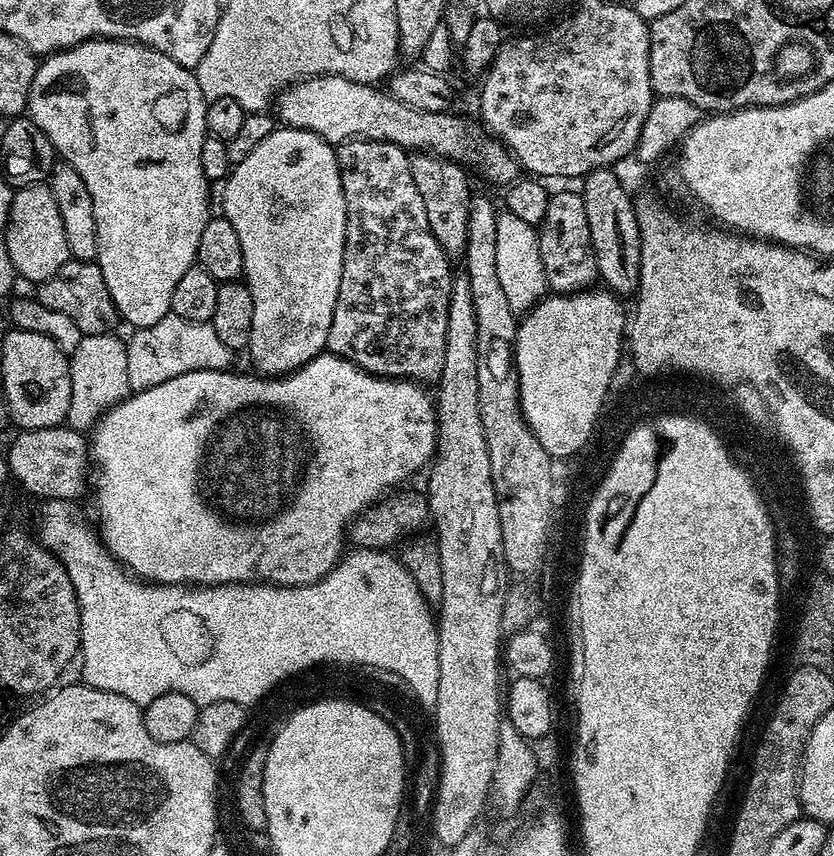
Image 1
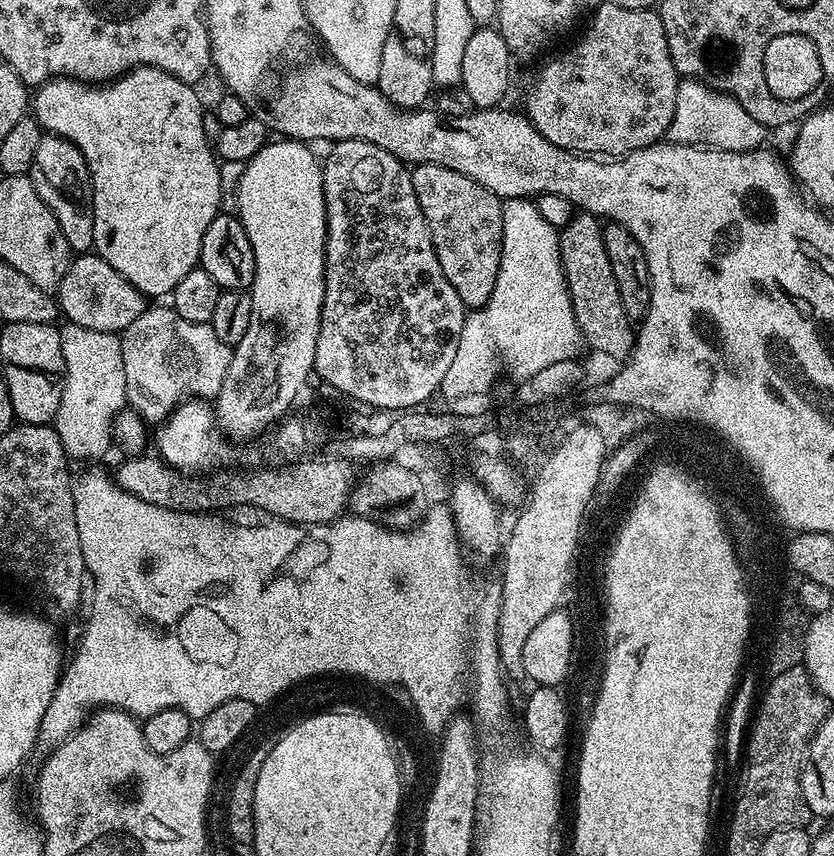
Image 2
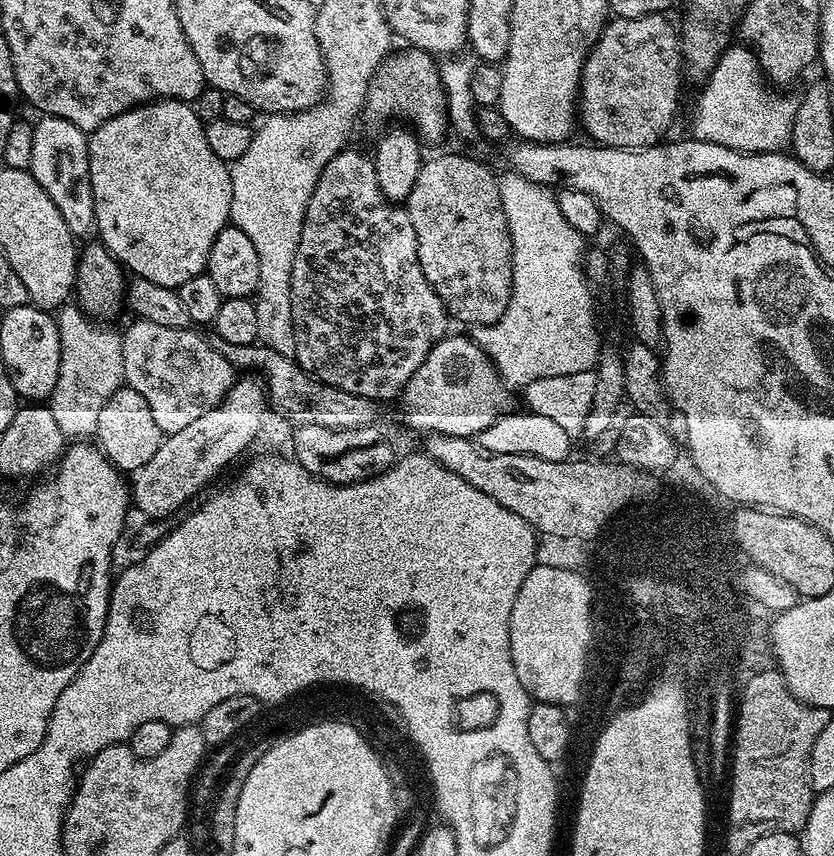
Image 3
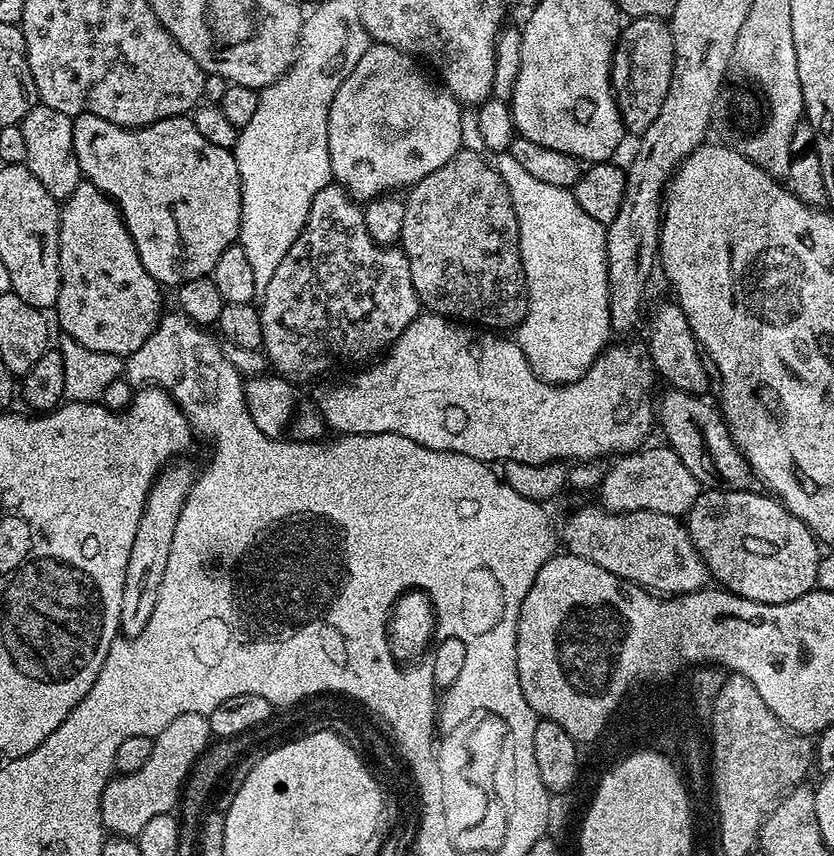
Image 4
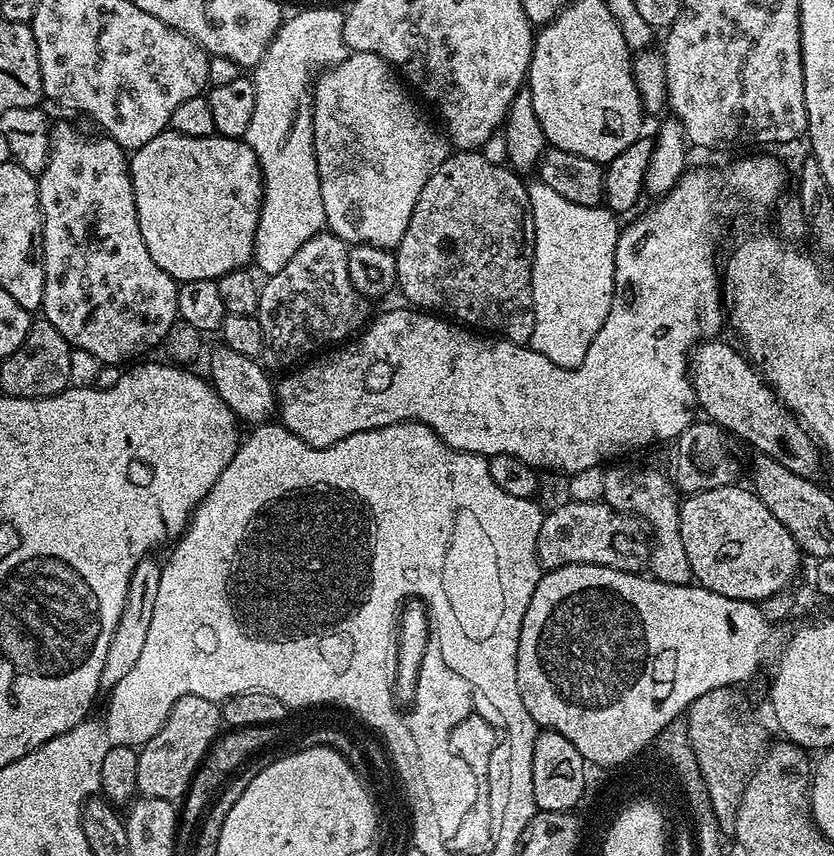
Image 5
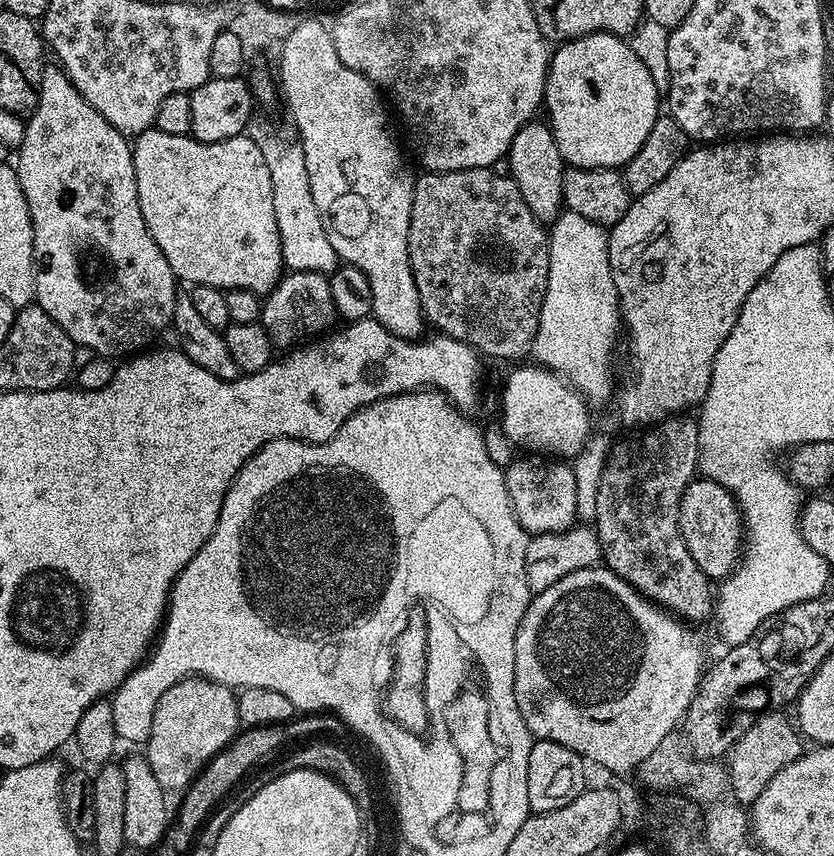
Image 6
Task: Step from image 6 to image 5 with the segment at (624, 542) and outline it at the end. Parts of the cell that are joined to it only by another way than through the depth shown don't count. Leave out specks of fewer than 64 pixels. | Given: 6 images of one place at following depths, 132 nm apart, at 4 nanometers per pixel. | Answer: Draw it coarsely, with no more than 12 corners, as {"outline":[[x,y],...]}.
{"outline":[[616,462],[603,503],[648,519],[646,568],[692,580],[682,546],[681,493],[667,471]]}

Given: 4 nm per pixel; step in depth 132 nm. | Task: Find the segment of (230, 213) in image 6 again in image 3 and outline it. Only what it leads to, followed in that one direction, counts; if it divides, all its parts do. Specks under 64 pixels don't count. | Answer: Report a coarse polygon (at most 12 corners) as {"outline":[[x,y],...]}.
{"outline":[[191,103],[88,141],[94,232],[180,288],[229,227],[232,173]]}

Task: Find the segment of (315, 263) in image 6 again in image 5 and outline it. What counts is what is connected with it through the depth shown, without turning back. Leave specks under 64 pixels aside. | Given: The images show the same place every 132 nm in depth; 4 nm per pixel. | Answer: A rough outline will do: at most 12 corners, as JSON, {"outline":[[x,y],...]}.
{"outline":[[341,9],[285,19],[251,69],[264,175],[255,267],[325,231],[314,77],[341,64]]}

